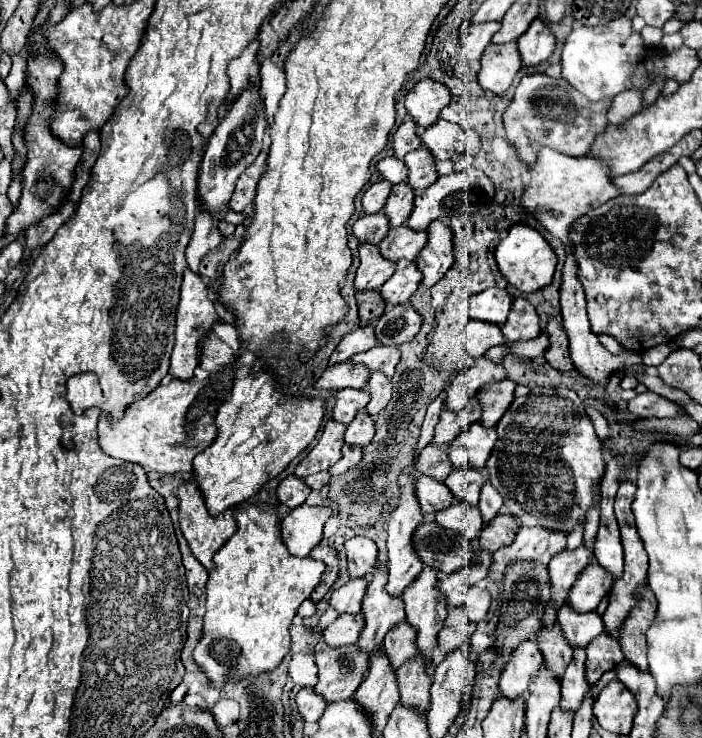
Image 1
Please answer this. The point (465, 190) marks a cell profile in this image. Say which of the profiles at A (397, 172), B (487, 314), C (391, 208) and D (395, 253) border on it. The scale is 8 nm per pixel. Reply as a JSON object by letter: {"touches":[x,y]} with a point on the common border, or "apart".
{"A":"apart","B":"apart","C":{"touches":[412,208]},"D":{"touches":[414,229]}}

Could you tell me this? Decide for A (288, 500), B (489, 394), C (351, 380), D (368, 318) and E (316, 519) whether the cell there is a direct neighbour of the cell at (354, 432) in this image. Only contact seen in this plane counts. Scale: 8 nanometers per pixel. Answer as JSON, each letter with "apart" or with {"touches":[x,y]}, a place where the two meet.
{"A":"apart","B":"apart","C":"apart","D":"apart","E":"apart"}

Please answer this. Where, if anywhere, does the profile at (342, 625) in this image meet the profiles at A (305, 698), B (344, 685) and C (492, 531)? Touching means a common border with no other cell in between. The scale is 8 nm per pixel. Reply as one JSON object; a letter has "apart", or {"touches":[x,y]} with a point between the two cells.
{"A":"apart","B":{"touches":[336,647]},"C":"apart"}

